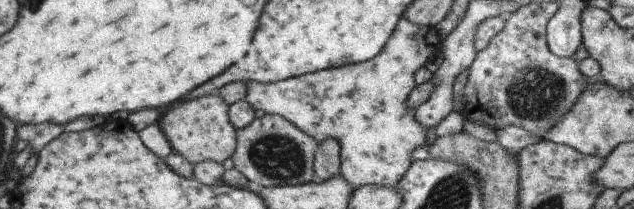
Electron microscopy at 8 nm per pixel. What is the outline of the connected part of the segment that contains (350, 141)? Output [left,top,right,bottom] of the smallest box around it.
[243,19,463,189]

